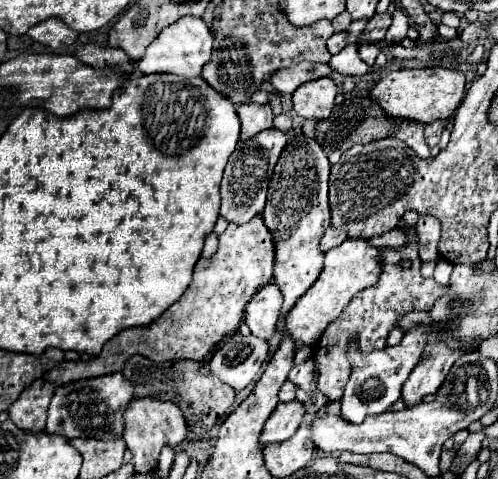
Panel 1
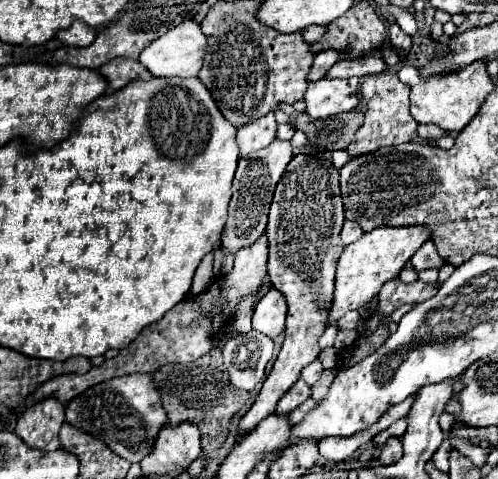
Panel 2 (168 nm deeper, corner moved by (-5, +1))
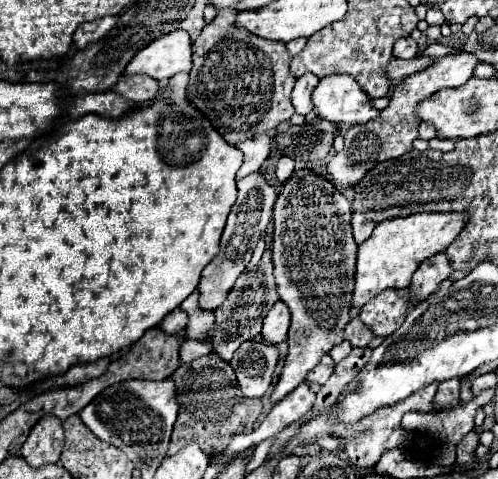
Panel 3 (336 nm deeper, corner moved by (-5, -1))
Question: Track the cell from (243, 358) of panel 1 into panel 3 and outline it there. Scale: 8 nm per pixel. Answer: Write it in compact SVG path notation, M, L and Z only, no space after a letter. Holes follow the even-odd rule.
M263 341L243 343L235 351L231 367L235 369L239 387L245 397L261 399L267 393L273 381L277 361L279 361L277 347L265 345Z

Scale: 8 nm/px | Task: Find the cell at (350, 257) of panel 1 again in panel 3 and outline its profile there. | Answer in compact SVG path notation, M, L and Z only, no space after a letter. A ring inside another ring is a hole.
M419 211L407 217L393 217L381 221L373 235L359 245L357 253L357 275L355 275L355 293L353 307L363 307L369 299L379 295L389 287L407 287L411 275L417 267L437 255L443 253L449 243L463 231L469 221L469 213L431 213Z

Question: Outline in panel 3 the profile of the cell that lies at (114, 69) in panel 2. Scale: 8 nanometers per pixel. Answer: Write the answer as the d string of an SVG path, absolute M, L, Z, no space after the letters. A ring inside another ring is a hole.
M121 75L115 87L117 93L125 95L129 101L151 101L159 91L159 81L147 77L147 75Z

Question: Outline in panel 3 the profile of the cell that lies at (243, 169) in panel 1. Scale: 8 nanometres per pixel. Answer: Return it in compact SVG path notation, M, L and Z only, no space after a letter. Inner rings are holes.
M257 171L257 175L249 175L245 179L241 179L237 183L239 195L237 201L229 213L225 231L221 235L221 245L219 245L219 253L217 257L203 269L201 275L201 283L199 283L199 309L205 311L213 311L217 309L223 301L225 295L233 289L235 279L243 273L245 265L251 261L253 249L261 237L261 231L269 225L271 221L271 211L273 211L273 203L277 199L277 191L273 185L269 185L267 179L263 179L263 173Z

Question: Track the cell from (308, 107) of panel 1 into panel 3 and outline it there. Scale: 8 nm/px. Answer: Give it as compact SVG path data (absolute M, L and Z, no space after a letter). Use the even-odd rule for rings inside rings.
M329 75L313 91L313 105L321 119L343 125L367 123L379 115L365 91L349 75Z

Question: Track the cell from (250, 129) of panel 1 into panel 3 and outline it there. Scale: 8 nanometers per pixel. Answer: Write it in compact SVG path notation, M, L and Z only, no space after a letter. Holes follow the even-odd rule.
M257 135L251 139L245 139L241 143L237 143L237 149L243 153L243 165L237 171L237 181L259 171L265 163L265 159L269 157L271 151L271 137L269 135Z

